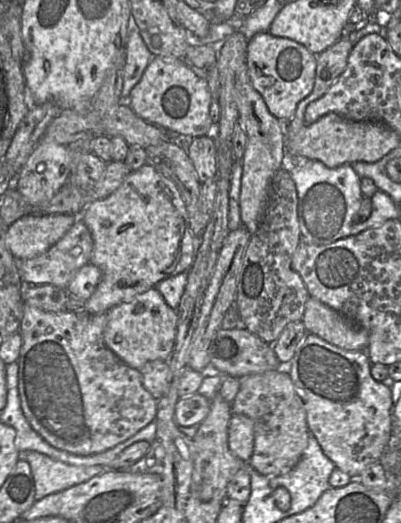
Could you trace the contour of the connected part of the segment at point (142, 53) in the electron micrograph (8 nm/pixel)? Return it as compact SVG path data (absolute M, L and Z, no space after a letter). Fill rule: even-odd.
M131 20L131 30L129 32L126 46L123 87L121 91L121 96L125 99L124 104L127 104L127 98L129 97L132 88L141 79L153 56L154 55L146 46L138 28L132 25Z

